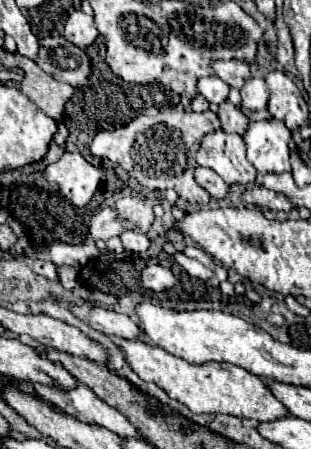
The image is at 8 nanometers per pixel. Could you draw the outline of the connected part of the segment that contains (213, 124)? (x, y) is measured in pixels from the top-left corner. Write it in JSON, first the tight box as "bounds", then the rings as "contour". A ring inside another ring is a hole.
{"bounds":[91,102,251,206],"contour":[[[223,102],[219,110],[221,110],[221,122],[217,114],[213,114],[211,110],[197,114],[197,112],[185,112],[181,106],[163,106],[155,116],[141,114],[127,126],[121,126],[111,132],[99,132],[91,142],[91,154],[107,156],[111,162],[115,160],[119,166],[123,166],[123,170],[129,176],[133,176],[147,190],[163,192],[167,188],[173,188],[181,200],[203,206],[211,200],[211,196],[205,188],[201,188],[195,182],[195,174],[193,174],[197,168],[197,152],[201,140],[209,132],[221,130],[221,124],[225,132],[233,132],[239,136],[243,136],[247,126],[251,124],[251,120],[241,110],[237,110],[231,102]],[[187,164],[189,164],[189,186],[187,186]]]}

